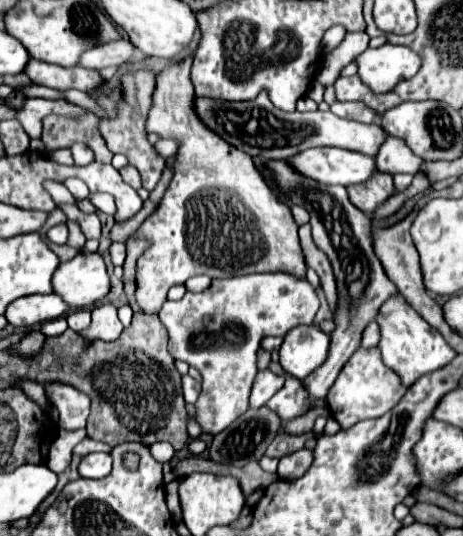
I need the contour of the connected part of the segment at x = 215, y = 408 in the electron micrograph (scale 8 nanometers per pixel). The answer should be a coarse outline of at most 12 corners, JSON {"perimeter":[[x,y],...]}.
{"perimeter":[[291,274],[215,278],[165,302],[169,354],[201,372],[195,420],[249,408],[265,336],[313,324]]}

